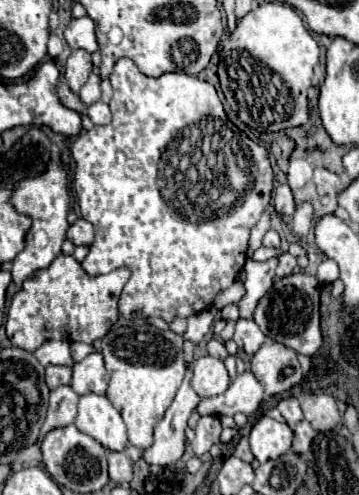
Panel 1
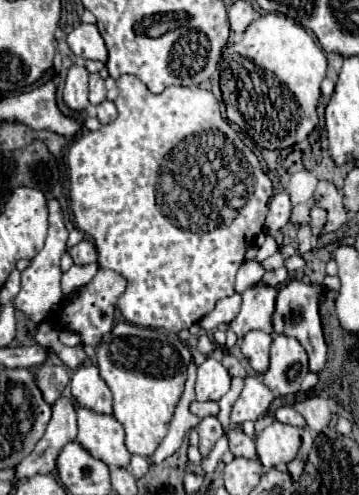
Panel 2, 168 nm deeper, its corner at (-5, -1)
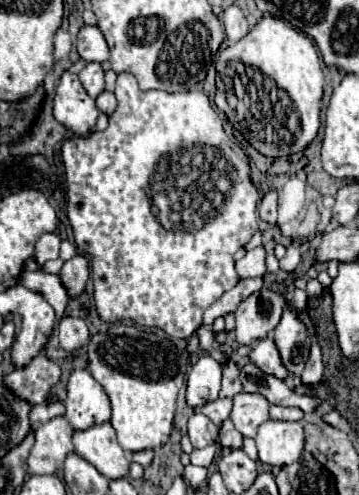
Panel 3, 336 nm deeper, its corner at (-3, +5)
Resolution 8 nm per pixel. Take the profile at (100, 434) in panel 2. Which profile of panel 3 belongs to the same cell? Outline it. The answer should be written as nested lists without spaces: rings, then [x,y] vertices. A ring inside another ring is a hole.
[[[109,421],[91,425],[91,429],[73,433],[75,453],[95,465],[107,479],[119,479],[129,473],[129,459],[117,443],[115,429]]]

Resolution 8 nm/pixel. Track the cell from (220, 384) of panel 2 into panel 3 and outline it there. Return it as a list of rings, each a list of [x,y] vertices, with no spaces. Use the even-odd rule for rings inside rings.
[[[201,355],[187,377],[187,405],[197,409],[215,401],[221,391],[221,365],[211,355]]]

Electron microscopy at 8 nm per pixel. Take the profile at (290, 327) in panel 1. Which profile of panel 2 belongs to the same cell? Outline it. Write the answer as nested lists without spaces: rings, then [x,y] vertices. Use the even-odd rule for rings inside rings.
[[[289,281],[279,289],[277,295],[277,307],[273,315],[273,329],[275,333],[283,333],[289,337],[295,337],[309,355],[309,371],[319,373],[327,359],[327,345],[321,331],[321,319],[319,319],[319,295],[321,285],[307,285],[303,281]]]

